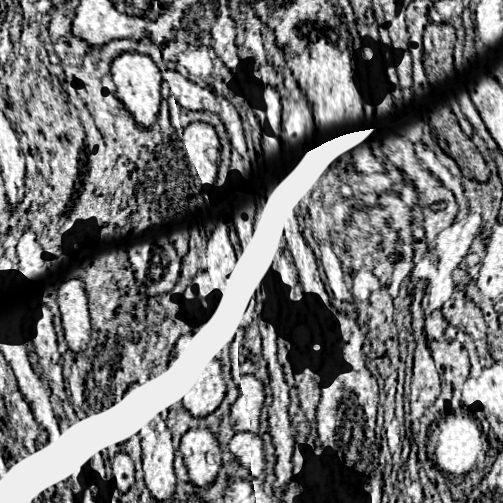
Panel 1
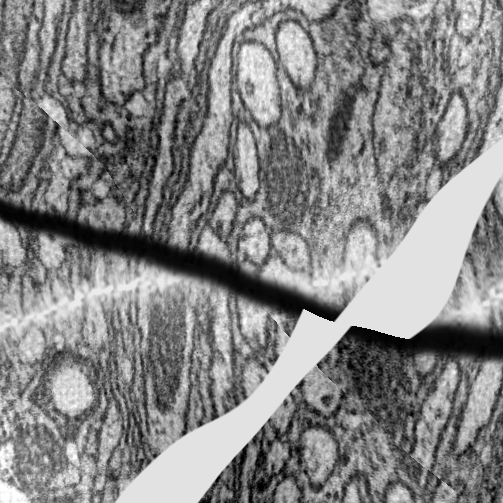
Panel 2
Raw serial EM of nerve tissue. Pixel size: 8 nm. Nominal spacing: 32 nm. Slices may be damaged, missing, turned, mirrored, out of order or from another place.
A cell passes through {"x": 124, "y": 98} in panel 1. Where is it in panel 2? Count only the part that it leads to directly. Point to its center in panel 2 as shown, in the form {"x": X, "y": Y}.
{"x": 294, "y": 47}

